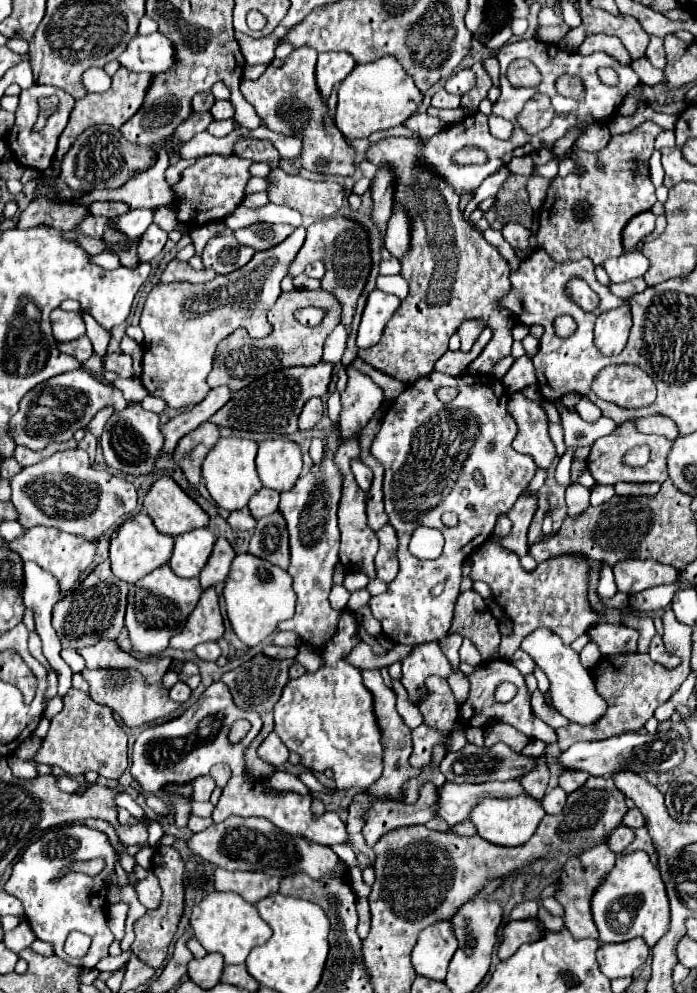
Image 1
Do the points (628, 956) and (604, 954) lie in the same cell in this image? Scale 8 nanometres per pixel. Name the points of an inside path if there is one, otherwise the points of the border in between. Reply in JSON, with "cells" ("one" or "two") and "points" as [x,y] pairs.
{"cells":"one","points":[[616,958]]}

